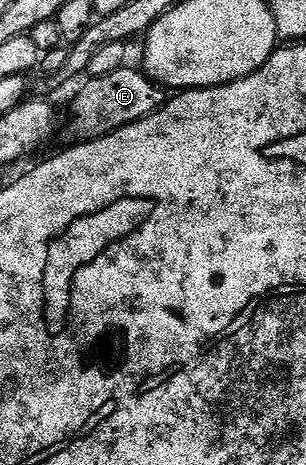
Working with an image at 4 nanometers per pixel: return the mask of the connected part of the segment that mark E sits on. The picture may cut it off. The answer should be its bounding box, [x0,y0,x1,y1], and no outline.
[69,65,167,141]

